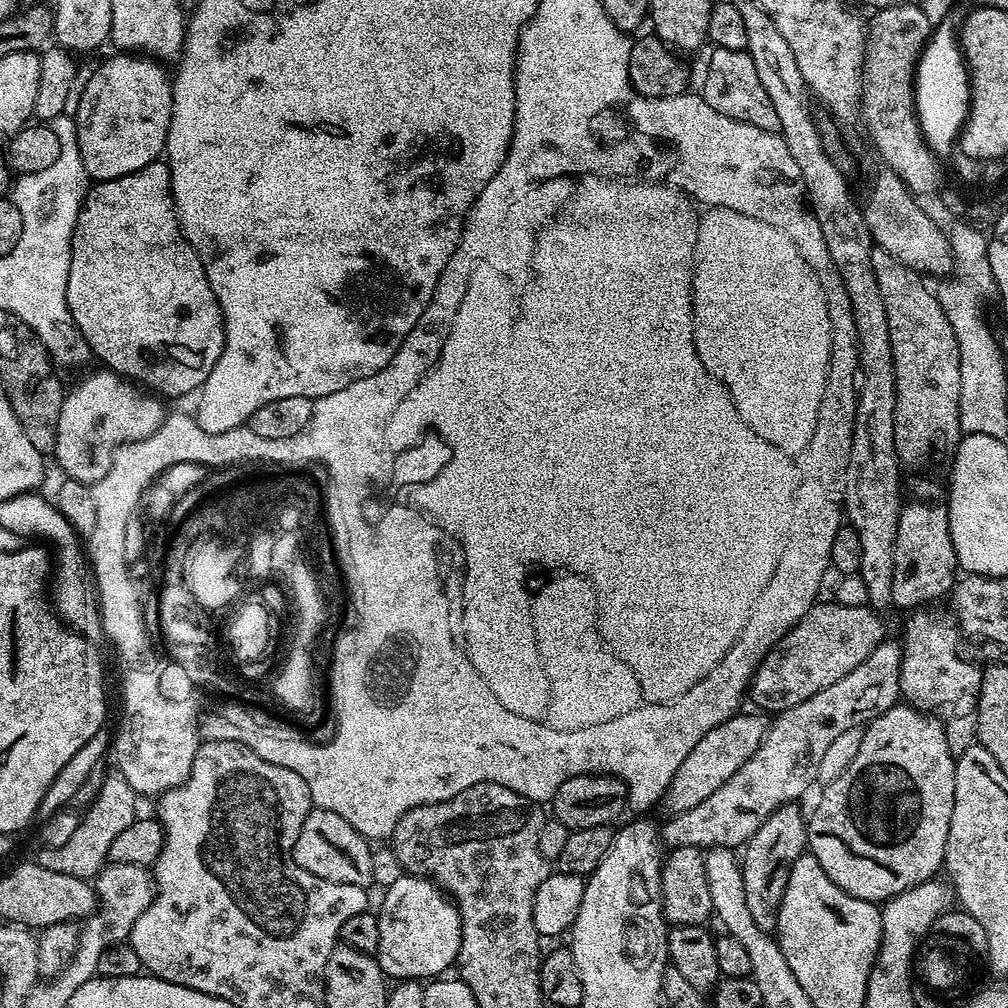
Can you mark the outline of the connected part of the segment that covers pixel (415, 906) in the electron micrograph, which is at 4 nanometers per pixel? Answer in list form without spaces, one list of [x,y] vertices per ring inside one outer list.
[[[406,874],[383,895],[384,901],[378,909],[378,944],[374,955],[385,977],[396,982],[420,982],[447,973],[444,971],[455,965],[460,953],[462,926],[460,912],[444,889],[423,876]]]

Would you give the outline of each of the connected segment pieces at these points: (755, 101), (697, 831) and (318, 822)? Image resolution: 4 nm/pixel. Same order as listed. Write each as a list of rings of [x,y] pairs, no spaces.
[[[713,47],[711,51],[712,57],[708,60],[708,73],[704,76],[702,89],[705,102],[714,106],[718,114],[726,114],[726,118],[758,126],[758,130],[779,133],[778,110],[774,110],[774,102],[770,102],[770,94],[766,94],[762,81],[758,78],[758,70],[754,70],[754,62],[747,51],[717,47]]]
[[[885,638],[873,650],[870,658],[866,658],[866,662],[854,666],[854,670],[850,670],[850,674],[846,674],[846,678],[838,678],[838,682],[834,682],[834,686],[826,686],[826,690],[818,690],[818,694],[814,694],[814,698],[806,698],[806,702],[798,702],[798,706],[787,708],[784,712],[779,713],[771,721],[762,746],[758,746],[758,750],[754,750],[750,762],[746,762],[746,766],[742,766],[742,770],[738,770],[738,774],[734,774],[729,780],[722,782],[722,786],[718,786],[718,790],[714,790],[714,794],[710,794],[710,798],[706,798],[706,802],[698,802],[698,806],[694,806],[694,810],[675,813],[671,817],[672,821],[666,826],[663,825],[663,843],[669,849],[694,846],[701,850],[709,848],[736,850],[747,844],[749,838],[762,826],[762,822],[766,822],[766,818],[770,818],[770,814],[774,814],[774,810],[778,810],[784,804],[799,801],[801,799],[799,796],[811,786],[812,780],[814,784],[817,779],[816,771],[822,762],[822,754],[826,754],[830,742],[834,742],[834,738],[838,738],[838,734],[842,734],[842,730],[850,730],[863,725],[886,711],[887,708],[896,707],[901,699],[901,651],[901,645],[897,641],[895,644],[892,638]]]
[[[315,806],[306,816],[306,822],[302,824],[302,830],[298,834],[298,842],[294,844],[294,858],[298,866],[302,866],[302,870],[310,870],[310,874],[335,884],[371,885],[373,851],[373,845],[362,833],[354,830],[354,826],[346,822],[346,818],[334,814],[334,810]]]

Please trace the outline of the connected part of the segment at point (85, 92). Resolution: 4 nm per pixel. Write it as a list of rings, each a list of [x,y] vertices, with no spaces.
[[[116,54],[83,84],[75,101],[77,142],[84,158],[85,170],[93,181],[113,180],[142,170],[142,166],[161,159],[168,143],[172,117],[172,80],[164,73],[165,65],[143,54]]]

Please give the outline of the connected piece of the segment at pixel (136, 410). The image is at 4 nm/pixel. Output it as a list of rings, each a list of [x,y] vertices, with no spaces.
[[[99,371],[86,377],[73,392],[71,389],[65,395],[54,449],[54,457],[60,463],[63,475],[89,486],[99,482],[110,470],[116,448],[150,438],[163,425],[166,417],[165,401],[159,395],[145,390],[121,373]]]

